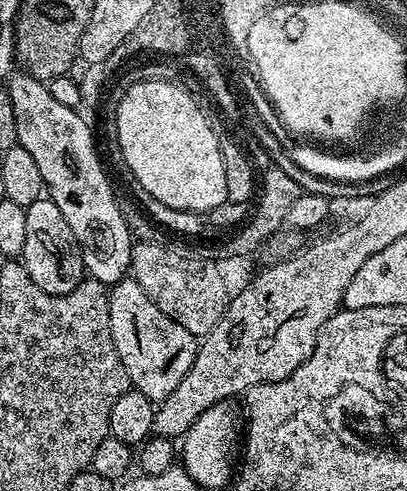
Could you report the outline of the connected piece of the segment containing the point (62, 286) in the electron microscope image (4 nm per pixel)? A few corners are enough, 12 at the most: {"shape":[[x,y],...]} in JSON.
{"shape":[[49,197],[25,213],[23,268],[45,293],[85,278],[69,221]]}

